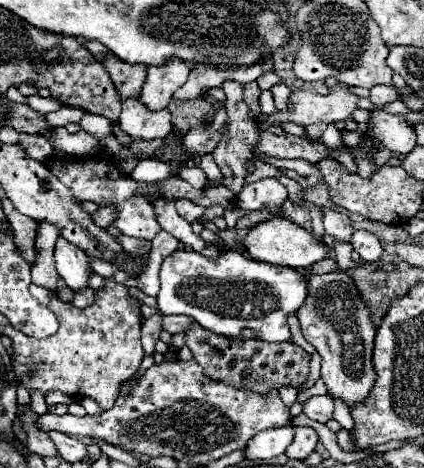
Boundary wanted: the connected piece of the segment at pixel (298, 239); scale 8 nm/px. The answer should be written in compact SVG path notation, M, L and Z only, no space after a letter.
M273 218L267 222L261 222L257 226L253 226L247 236L241 240L245 254L251 260L257 262L267 262L267 264L277 264L277 266L289 266L289 268L299 268L305 270L311 264L327 258L327 248L323 242L319 242L313 234L309 234L307 230L303 230L301 226L293 224L287 218Z

